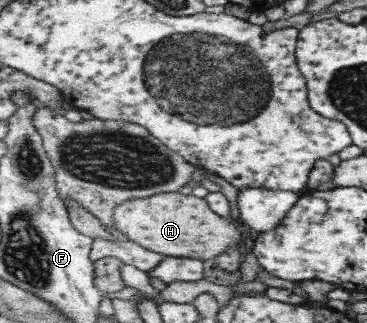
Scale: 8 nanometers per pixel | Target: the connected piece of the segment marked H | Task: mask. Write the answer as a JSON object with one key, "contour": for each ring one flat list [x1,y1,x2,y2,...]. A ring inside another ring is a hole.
{"contour":[[179,192,155,194,148,198,127,200,123,204,119,204,115,208,114,226,129,241,140,244,153,252,160,252,168,257,197,257,197,259,213,262,217,256,229,251,229,247,242,245,245,238,243,230,231,222,231,219,213,211,205,197,199,198,199,196,179,194]]}

